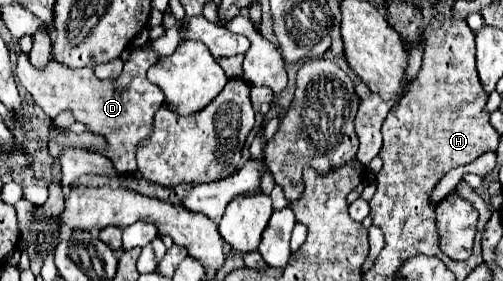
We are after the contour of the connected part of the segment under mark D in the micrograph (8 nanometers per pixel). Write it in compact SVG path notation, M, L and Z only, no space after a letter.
M162 26L150 28L148 42L142 48L134 48L130 52L130 58L126 60L126 66L122 74L116 80L98 80L92 68L68 68L58 64L54 66L54 60L44 70L36 70L26 54L18 56L18 68L16 76L18 82L34 96L36 104L50 116L56 118L60 112L70 110L74 120L84 124L88 132L104 136L106 148L100 152L106 156L116 172L120 174L136 174L136 148L146 134L152 130L152 120L158 108L164 104L162 90L148 82L146 70L160 60L160 56L150 48L150 42L164 34Z

